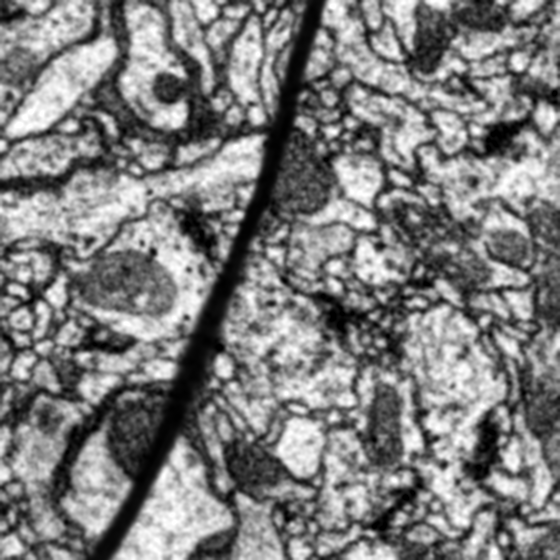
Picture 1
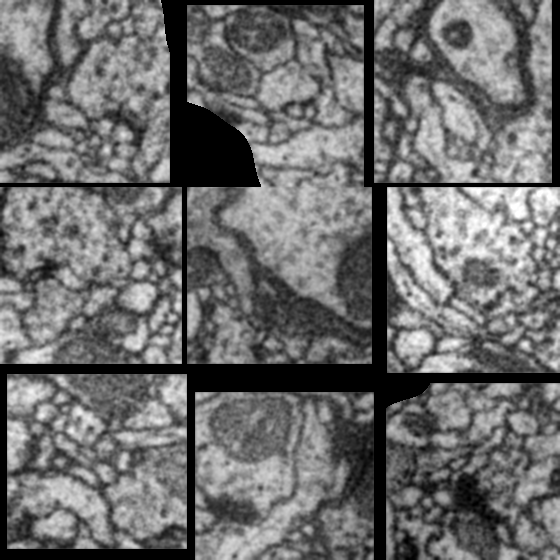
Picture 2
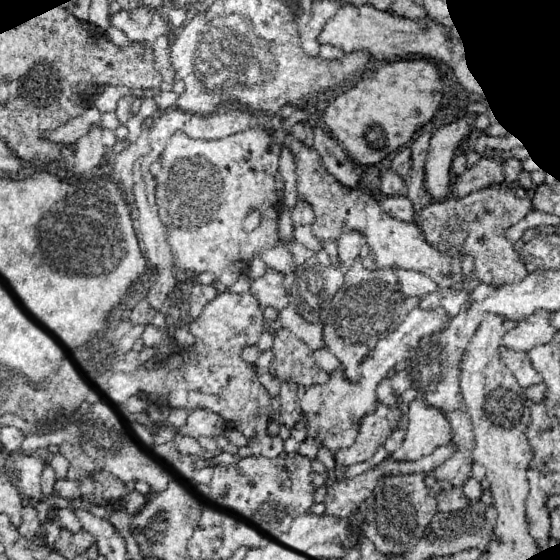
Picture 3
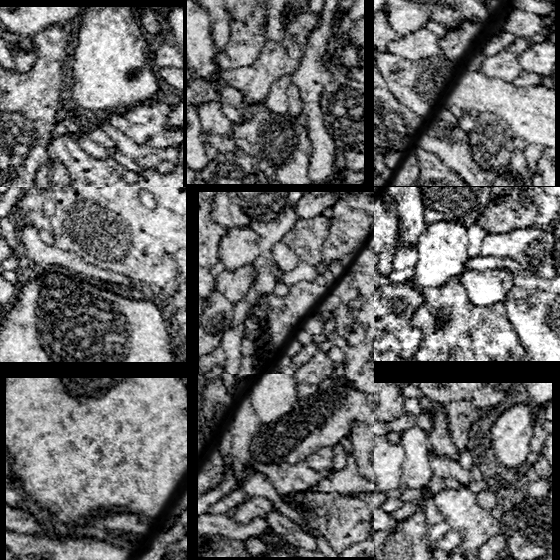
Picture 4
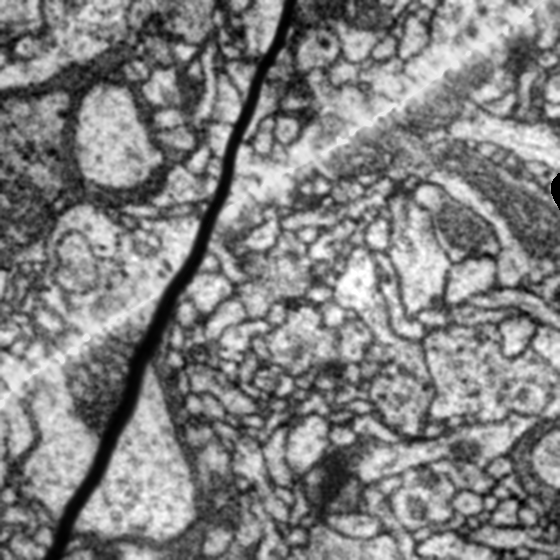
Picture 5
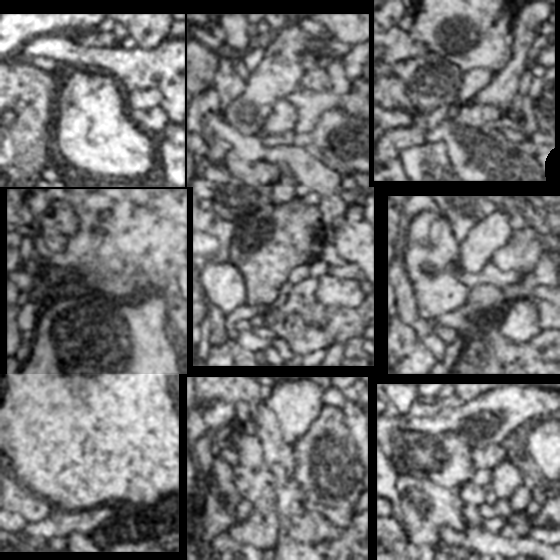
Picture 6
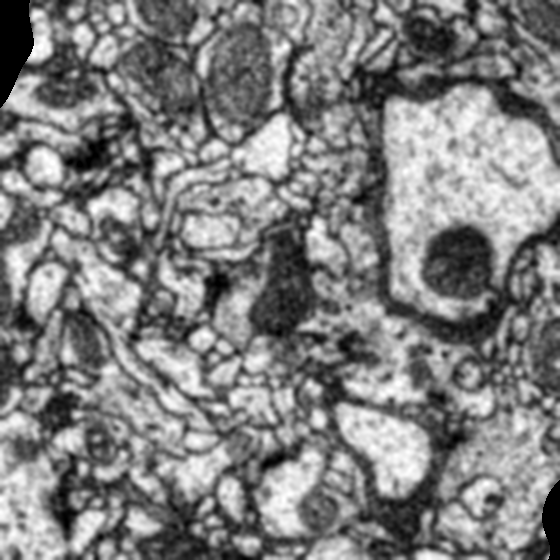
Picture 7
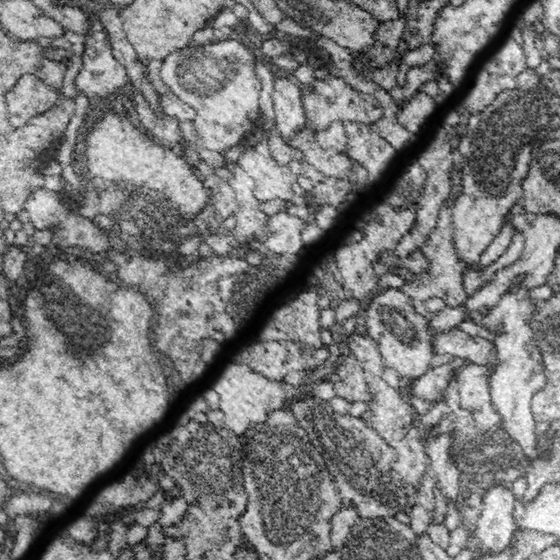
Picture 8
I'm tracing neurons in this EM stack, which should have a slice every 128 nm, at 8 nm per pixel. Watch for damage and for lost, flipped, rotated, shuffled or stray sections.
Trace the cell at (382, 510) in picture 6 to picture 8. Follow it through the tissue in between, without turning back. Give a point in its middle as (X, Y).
(341, 527)

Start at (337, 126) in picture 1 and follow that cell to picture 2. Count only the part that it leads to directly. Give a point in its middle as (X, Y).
(85, 427)

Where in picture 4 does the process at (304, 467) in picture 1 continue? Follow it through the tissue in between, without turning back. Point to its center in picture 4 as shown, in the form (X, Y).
(277, 393)

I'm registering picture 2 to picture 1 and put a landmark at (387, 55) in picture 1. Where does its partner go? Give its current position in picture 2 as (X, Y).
(63, 516)

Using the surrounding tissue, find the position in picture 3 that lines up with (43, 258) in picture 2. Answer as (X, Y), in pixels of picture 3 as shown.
(248, 378)

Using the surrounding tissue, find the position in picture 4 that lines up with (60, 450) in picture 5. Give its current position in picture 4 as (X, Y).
(28, 385)

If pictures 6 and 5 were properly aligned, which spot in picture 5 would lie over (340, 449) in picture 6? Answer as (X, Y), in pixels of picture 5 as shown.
(349, 472)

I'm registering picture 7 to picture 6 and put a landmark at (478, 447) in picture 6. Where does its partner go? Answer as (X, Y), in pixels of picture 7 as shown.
(101, 66)

